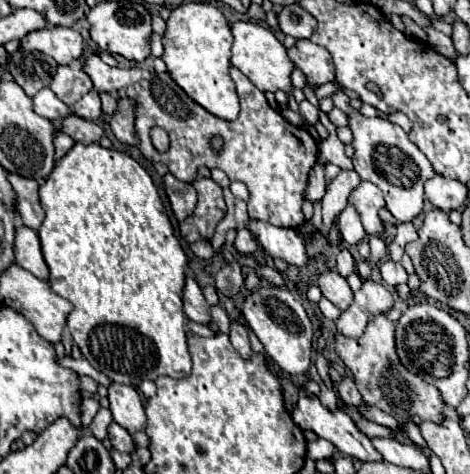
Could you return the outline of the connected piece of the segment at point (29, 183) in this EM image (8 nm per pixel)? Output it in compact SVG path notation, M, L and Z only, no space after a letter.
M7 172L7 180L11 182L13 190L15 190L15 210L21 218L21 222L33 230L37 230L45 218L43 208L39 206L39 196L37 196L37 188L39 184L33 178L25 178L25 176L17 176L13 172Z

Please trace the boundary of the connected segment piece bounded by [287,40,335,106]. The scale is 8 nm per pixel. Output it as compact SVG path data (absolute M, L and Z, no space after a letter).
M297 40L297 44L287 50L287 54L293 60L293 64L307 78L307 84L303 88L307 100L317 106L317 98L315 98L313 88L319 86L319 84L335 80L333 58L329 56L329 52L323 46L313 44L311 40Z

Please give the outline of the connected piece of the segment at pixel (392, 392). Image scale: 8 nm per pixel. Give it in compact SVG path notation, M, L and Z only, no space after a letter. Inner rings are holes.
M385 314L375 316L367 328L365 334L359 338L347 338L339 336L335 340L335 352L345 362L345 366L353 372L355 384L363 396L363 402L369 406L377 406L401 422L415 422L421 424L425 420L441 422L443 418L443 398L437 388L421 380L419 376L407 372L403 364L397 358L395 352L395 326L385 318Z

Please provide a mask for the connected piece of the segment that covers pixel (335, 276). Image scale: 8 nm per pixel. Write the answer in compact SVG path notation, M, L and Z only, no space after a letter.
M327 270L319 276L317 286L321 288L323 296L327 300L331 300L339 310L347 310L353 302L353 292L349 288L349 284L345 282L343 276L339 276L339 272L335 270Z

